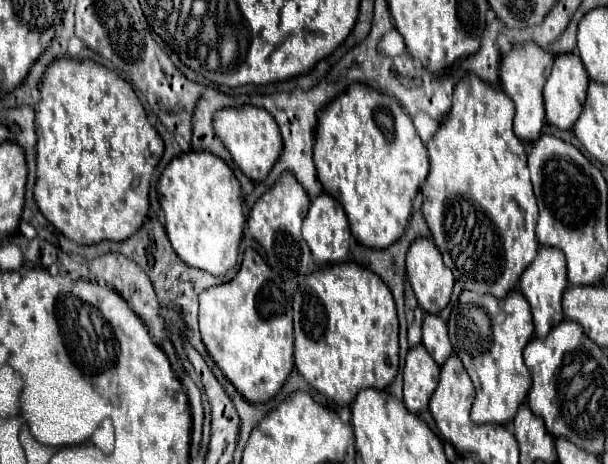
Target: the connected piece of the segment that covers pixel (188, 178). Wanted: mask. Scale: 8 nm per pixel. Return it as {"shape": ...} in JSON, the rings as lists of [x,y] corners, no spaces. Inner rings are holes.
{"shape":[[[196,150],[176,156],[160,176],[158,194],[172,248],[188,266],[214,276],[222,276],[236,266],[246,216],[240,182],[224,160]]]}

